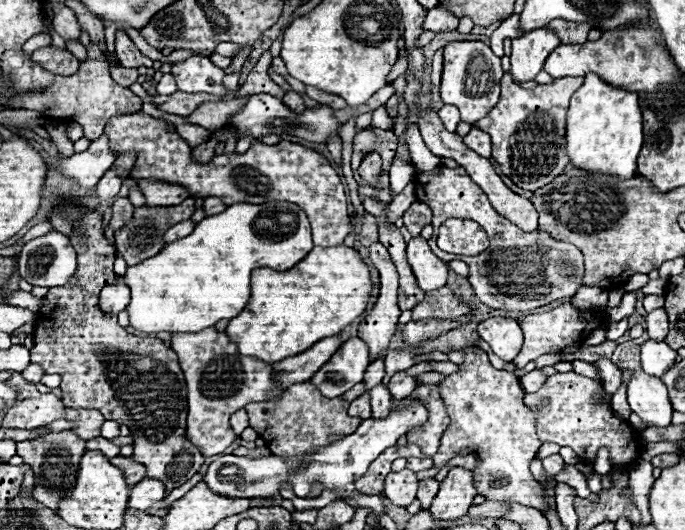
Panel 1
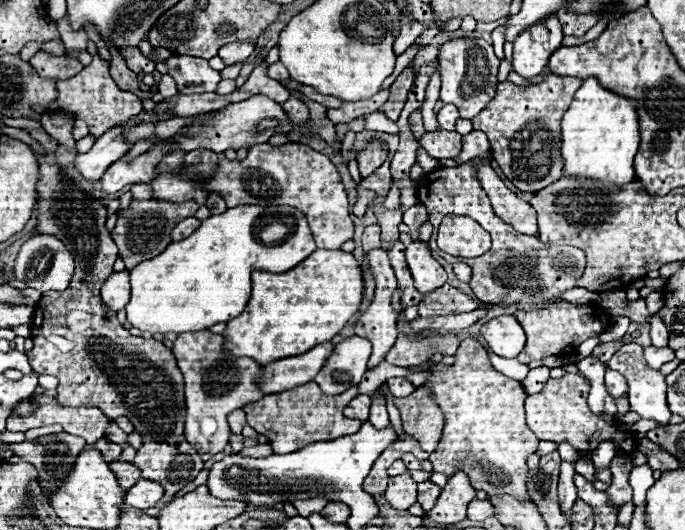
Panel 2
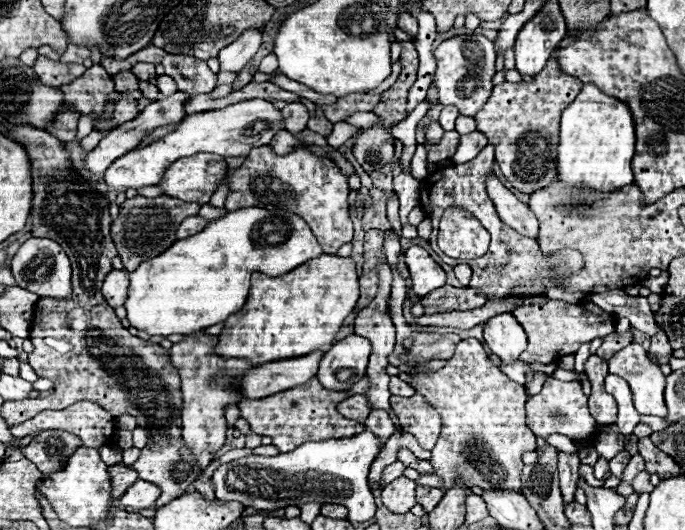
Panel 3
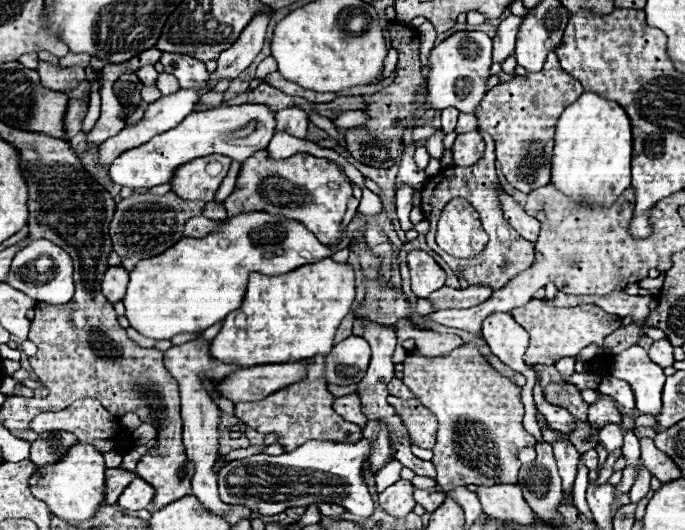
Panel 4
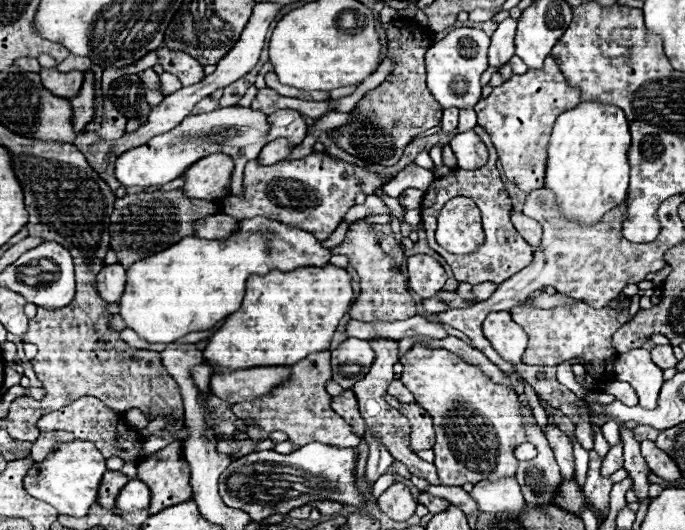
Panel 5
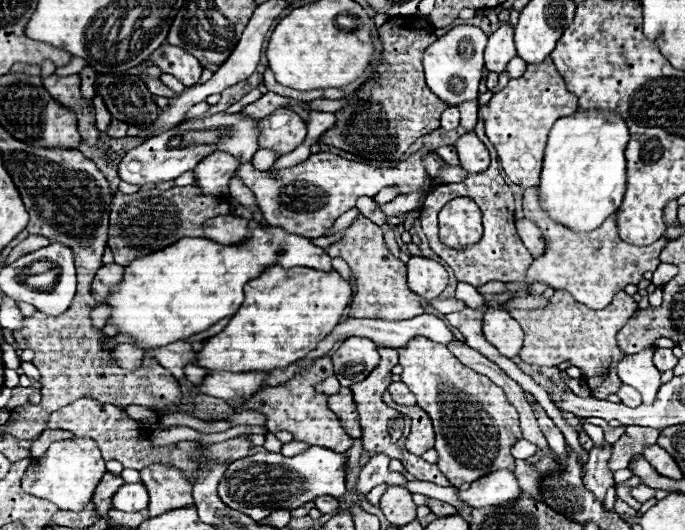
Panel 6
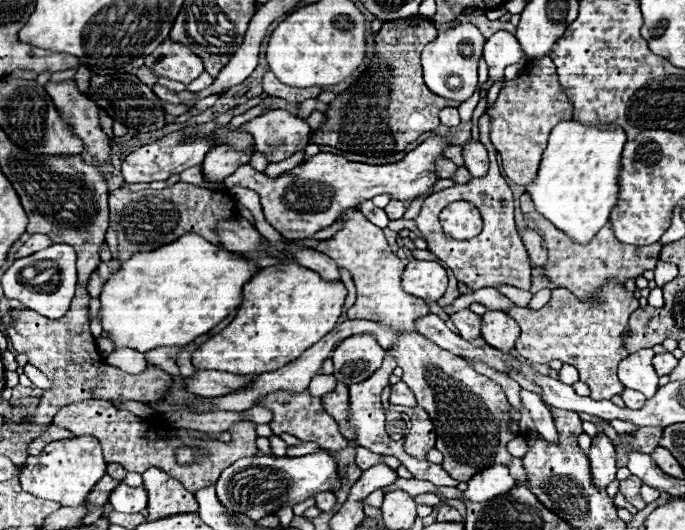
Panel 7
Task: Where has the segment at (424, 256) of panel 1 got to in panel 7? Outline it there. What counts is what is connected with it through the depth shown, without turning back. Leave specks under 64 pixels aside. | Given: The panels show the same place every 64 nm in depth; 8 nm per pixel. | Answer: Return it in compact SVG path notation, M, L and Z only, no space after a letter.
M412 260L402 274L402 286L408 294L422 298L424 302L436 302L444 296L448 286L446 268L432 260Z

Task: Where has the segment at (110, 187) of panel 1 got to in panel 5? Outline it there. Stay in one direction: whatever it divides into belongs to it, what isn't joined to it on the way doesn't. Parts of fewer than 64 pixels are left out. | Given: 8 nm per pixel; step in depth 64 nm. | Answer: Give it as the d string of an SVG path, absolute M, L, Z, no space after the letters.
M228 106L206 114L190 114L188 118L184 118L184 122L180 122L180 126L172 128L170 132L154 136L150 142L120 154L114 164L114 176L124 186L162 186L170 180L180 178L182 172L200 158L210 156L214 152L222 152L234 158L235 163L230 179L230 194L240 194L244 166L248 160L256 158L260 150L266 146L268 142L266 136L268 136L268 116L262 114L260 110Z

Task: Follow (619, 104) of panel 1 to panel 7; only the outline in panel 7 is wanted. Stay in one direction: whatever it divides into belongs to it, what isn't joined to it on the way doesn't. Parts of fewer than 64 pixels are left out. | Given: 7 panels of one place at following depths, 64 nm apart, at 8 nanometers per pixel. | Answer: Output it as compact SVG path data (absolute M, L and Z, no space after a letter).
M562 120L558 122L548 138L548 146L542 154L538 176L532 184L526 186L526 192L530 192L536 210L548 218L556 228L566 232L574 242L590 242L592 236L608 222L612 208L618 204L620 194L620 158L626 144L626 132L622 128L610 128L610 126L586 126L578 120Z

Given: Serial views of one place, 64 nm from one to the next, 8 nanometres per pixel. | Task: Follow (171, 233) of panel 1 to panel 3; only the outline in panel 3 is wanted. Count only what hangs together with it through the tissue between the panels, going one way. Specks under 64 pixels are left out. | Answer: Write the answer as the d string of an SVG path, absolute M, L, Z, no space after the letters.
M192 216L192 218L186 218L178 230L176 230L176 240L182 240L182 238L188 238L188 236L194 236L198 234L200 230L204 230L208 224L208 220L200 218L200 216Z

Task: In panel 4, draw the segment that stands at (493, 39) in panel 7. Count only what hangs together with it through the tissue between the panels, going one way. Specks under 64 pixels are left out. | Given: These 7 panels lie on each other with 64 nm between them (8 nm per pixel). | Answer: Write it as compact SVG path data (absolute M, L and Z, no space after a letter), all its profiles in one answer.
M508 16L500 22L494 40L494 50L492 50L492 58L494 62L504 62L512 50L514 50L514 40L516 40L516 32L520 28L520 22L524 18L522 16Z

